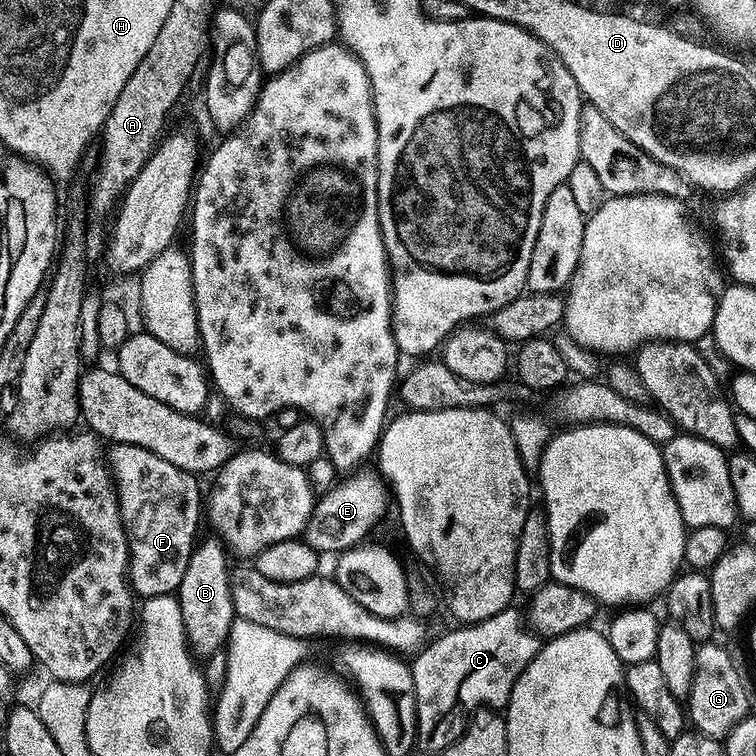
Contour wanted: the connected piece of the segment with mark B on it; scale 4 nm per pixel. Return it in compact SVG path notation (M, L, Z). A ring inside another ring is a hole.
M219 538L203 540L193 549L187 564L185 577L176 591L182 606L183 624L186 626L189 645L202 656L220 649L231 635L232 624L236 619L232 596L232 573L228 568L227 547Z

